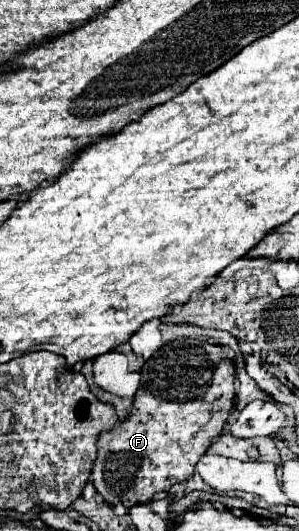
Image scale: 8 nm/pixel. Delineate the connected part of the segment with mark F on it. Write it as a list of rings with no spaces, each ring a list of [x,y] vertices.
[[[190,337],[166,343],[144,363],[140,369],[142,383],[134,395],[130,415],[122,423],[116,423],[114,429],[104,431],[98,439],[98,457],[94,461],[92,481],[104,501],[110,505],[122,501],[124,507],[146,503],[156,491],[168,491],[172,485],[182,483],[194,475],[198,459],[206,453],[212,439],[222,433],[230,417],[230,409],[234,407],[236,367],[232,359],[222,357],[222,349],[222,345]]]

